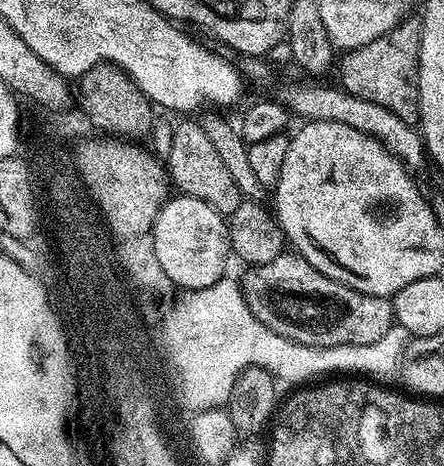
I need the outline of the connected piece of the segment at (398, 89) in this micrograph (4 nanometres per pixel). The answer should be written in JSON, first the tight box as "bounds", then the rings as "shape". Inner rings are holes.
{"bounds":[340,16,421,125],"shape":[[[421,16],[401,21],[387,34],[367,42],[367,46],[348,49],[341,60],[340,87],[355,98],[367,98],[375,106],[391,110],[403,122],[416,125],[421,118],[421,99],[417,89],[417,67],[421,61]]]}

